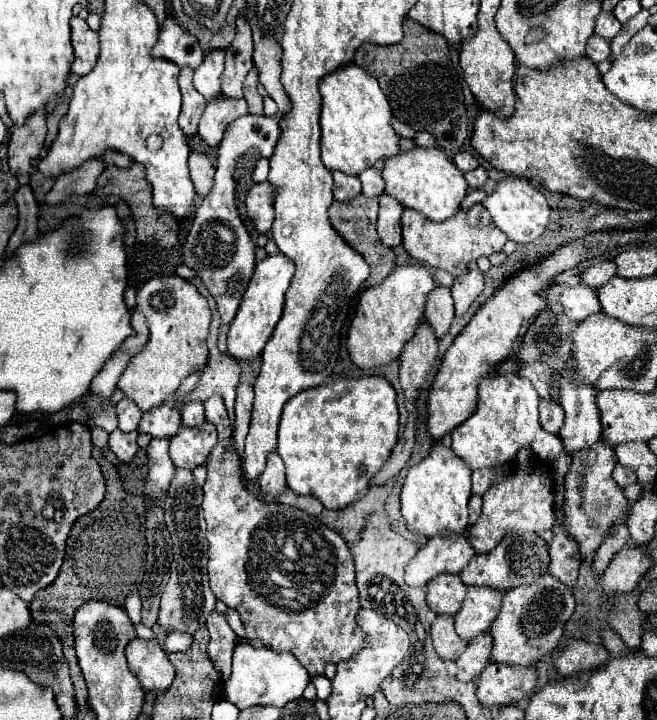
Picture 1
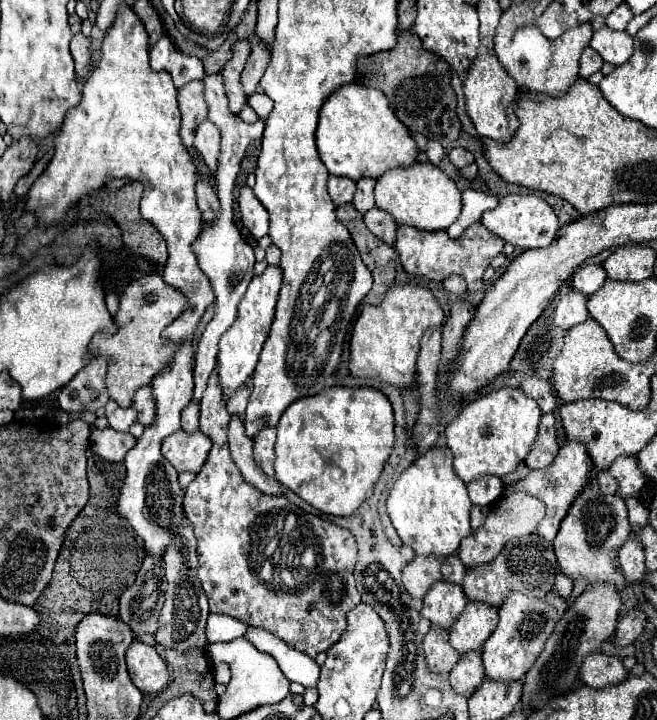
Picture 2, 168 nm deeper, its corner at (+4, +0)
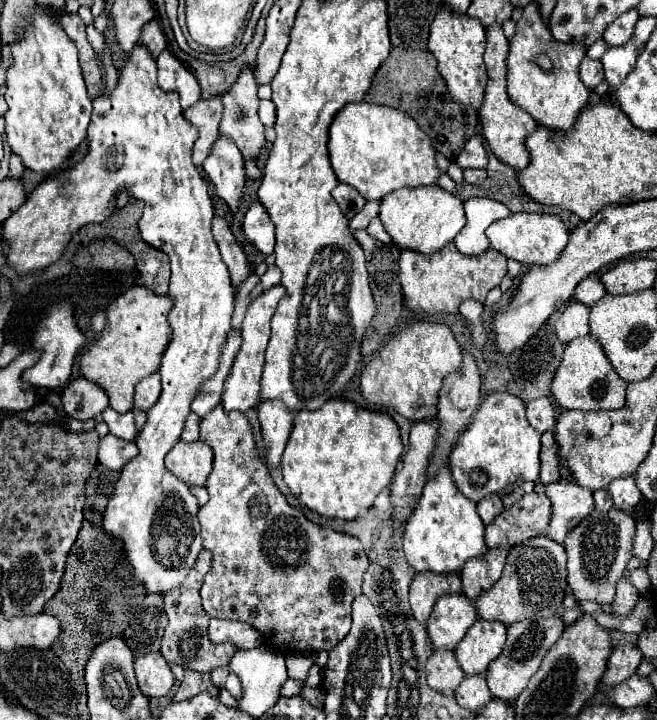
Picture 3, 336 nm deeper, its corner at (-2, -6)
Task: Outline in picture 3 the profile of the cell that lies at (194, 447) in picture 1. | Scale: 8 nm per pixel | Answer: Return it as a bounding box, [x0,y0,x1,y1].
[166,441,214,487]

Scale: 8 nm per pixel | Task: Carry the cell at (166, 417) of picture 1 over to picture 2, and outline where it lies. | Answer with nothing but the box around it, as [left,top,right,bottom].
[134,385,154,425]

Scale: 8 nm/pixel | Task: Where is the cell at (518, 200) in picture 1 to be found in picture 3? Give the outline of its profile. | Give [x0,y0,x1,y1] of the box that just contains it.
[486,213,568,265]

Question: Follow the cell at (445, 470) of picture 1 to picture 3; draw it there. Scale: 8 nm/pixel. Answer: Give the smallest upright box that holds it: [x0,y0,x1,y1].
[402,465,486,573]

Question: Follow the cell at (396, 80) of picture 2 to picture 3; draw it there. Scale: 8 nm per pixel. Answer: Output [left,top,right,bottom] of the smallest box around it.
[364,47,478,159]

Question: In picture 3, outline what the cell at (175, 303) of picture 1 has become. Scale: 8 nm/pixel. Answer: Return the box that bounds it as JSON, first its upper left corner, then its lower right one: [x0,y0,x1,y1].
[80,285,174,411]

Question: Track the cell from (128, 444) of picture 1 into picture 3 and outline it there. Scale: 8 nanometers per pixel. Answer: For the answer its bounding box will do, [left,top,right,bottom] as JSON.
[98,433,138,471]

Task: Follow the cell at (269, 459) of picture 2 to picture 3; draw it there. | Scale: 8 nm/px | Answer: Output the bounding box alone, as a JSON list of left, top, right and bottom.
[258,401,294,469]

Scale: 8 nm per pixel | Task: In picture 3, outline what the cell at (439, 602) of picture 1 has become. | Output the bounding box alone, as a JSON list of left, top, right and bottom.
[426,595,476,649]

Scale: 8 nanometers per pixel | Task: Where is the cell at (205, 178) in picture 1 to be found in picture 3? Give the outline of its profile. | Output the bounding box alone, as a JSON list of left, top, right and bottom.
[212,215,250,289]

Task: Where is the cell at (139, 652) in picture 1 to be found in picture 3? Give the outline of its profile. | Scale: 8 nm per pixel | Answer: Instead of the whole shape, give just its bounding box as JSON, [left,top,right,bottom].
[134,651,174,697]

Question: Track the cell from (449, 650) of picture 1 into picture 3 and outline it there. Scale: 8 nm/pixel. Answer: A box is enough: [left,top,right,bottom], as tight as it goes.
[426,651,464,693]

